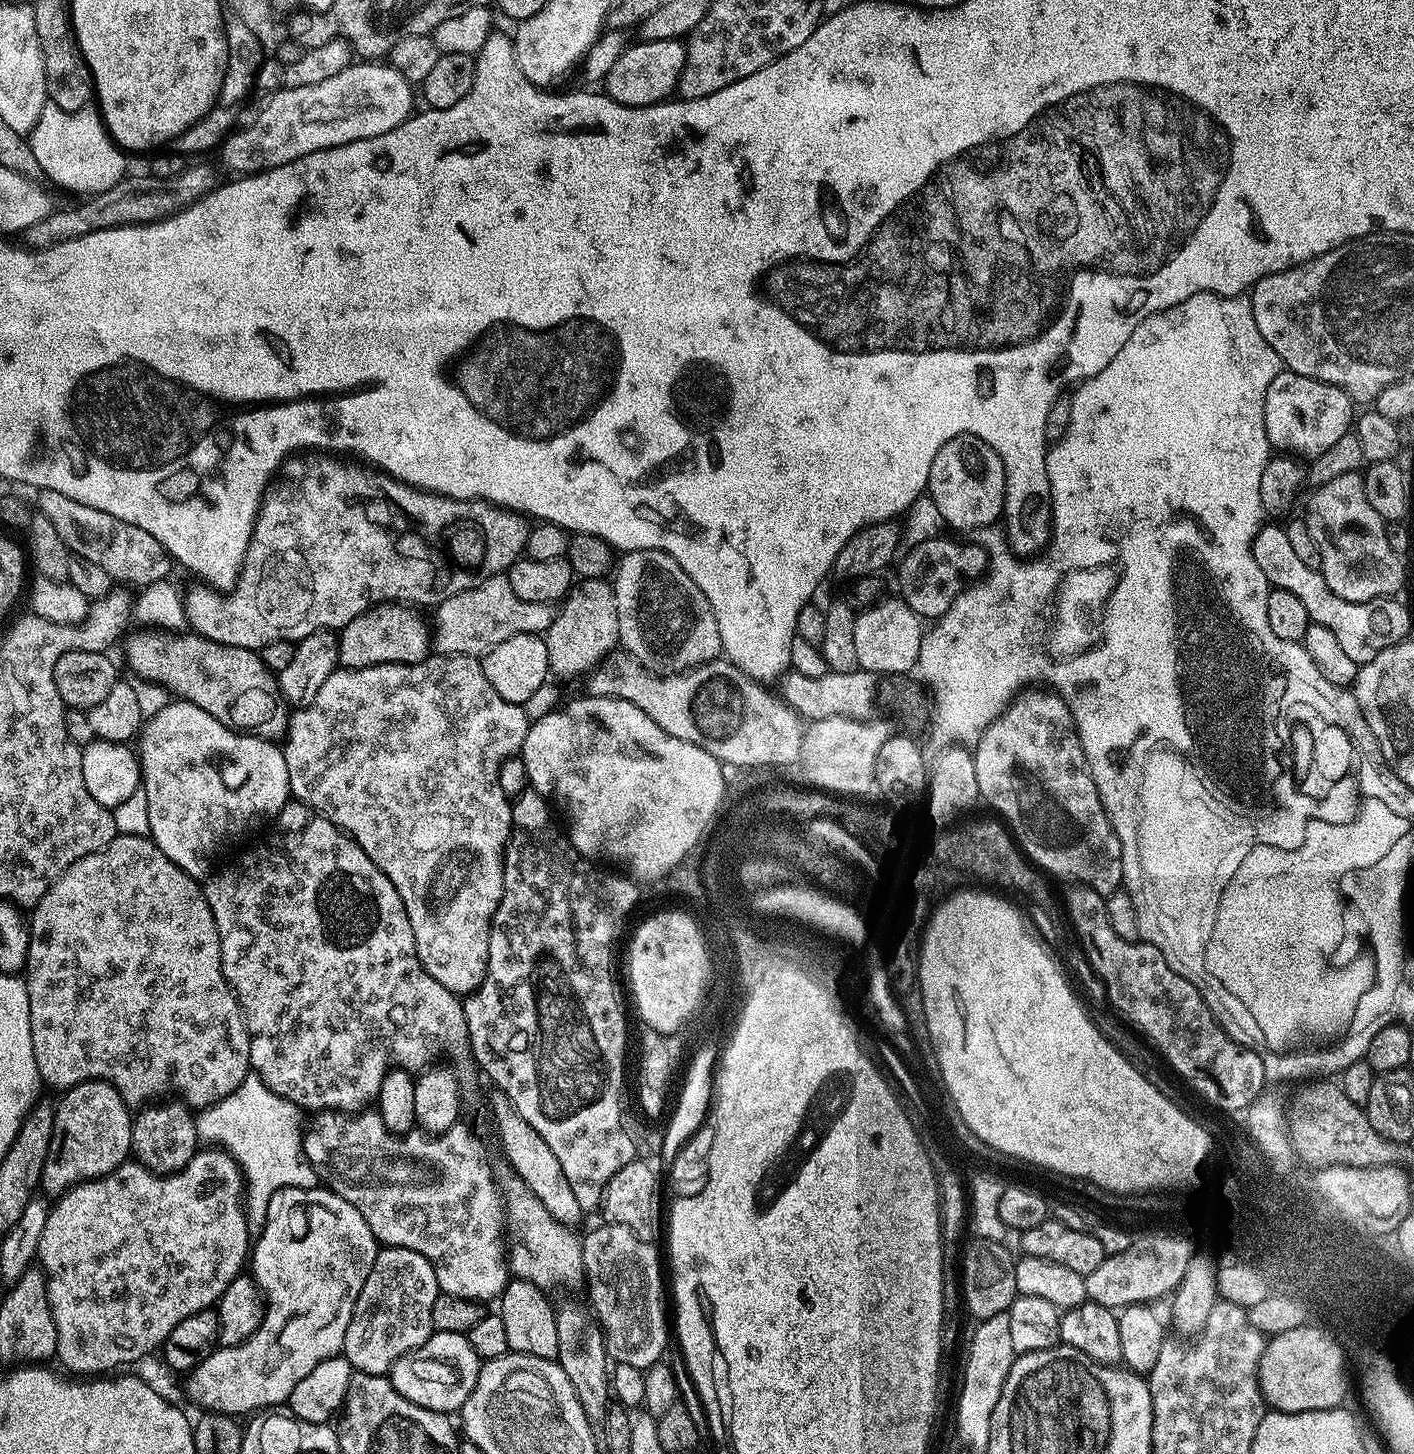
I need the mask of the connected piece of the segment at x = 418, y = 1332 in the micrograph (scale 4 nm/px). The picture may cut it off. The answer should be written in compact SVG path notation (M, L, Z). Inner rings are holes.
M381 1247L374 1258L374 1266L370 1266L370 1278L366 1278L366 1286L362 1286L358 1302L354 1302L354 1314L350 1318L350 1326L346 1326L343 1356L352 1363L353 1369L357 1372L375 1376L391 1373L398 1358L410 1354L416 1348L421 1348L432 1337L434 1329L431 1311L440 1295L434 1266L426 1258L422 1258L422 1254L405 1248Z

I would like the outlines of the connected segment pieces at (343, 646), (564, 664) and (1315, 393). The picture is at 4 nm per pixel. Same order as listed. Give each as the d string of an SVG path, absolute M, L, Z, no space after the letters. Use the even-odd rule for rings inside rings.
M399 602L367 608L338 632L338 664L341 668L369 668L379 664L417 664L430 655L430 634L417 609Z
M607 579L580 580L559 601L556 617L548 631L543 633L548 651L548 667L560 676L589 673L620 643L618 634L618 606L614 603L614 590Z
M1282 370L1274 382L1270 382L1270 390L1266 390L1264 421L1268 443L1273 449L1285 450L1301 457L1315 458L1326 454L1326 450L1330 450L1338 438L1349 435L1354 424L1352 408L1354 401L1338 386Z

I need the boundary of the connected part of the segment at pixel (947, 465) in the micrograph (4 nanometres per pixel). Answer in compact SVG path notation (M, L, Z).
M959 436L942 446L938 454L934 454L934 462L930 465L927 495L932 495L932 504L936 507L935 515L944 520L949 529L957 528L960 532L972 532L975 528L988 528L1004 515L1004 464L998 454L983 447L968 448L969 437Z

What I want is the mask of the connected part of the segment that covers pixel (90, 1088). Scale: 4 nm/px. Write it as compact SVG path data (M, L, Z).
M87 1080L61 1096L64 1097L55 1101L54 1134L40 1179L40 1188L48 1198L59 1198L74 1186L110 1174L129 1159L132 1151L133 1113L122 1094L107 1080Z

